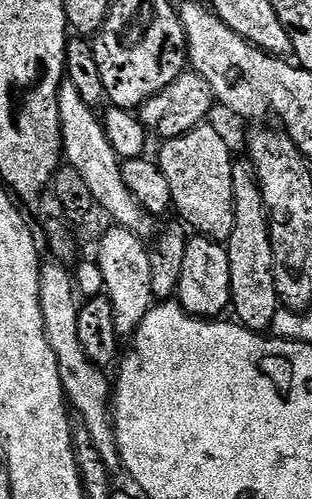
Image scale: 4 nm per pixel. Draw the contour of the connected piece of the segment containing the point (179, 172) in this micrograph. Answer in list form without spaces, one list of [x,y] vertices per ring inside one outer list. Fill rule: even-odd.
[[[210,122],[200,123],[189,133],[166,140],[157,162],[169,180],[173,211],[192,232],[226,244],[233,233],[233,156],[223,135]]]

